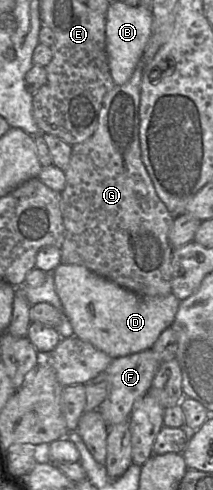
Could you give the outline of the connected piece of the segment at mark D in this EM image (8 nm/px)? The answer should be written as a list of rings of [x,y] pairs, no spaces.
[[[59,264],[51,273],[74,336],[113,359],[151,349],[160,334],[175,320],[180,300],[173,293],[141,296],[80,265]]]

